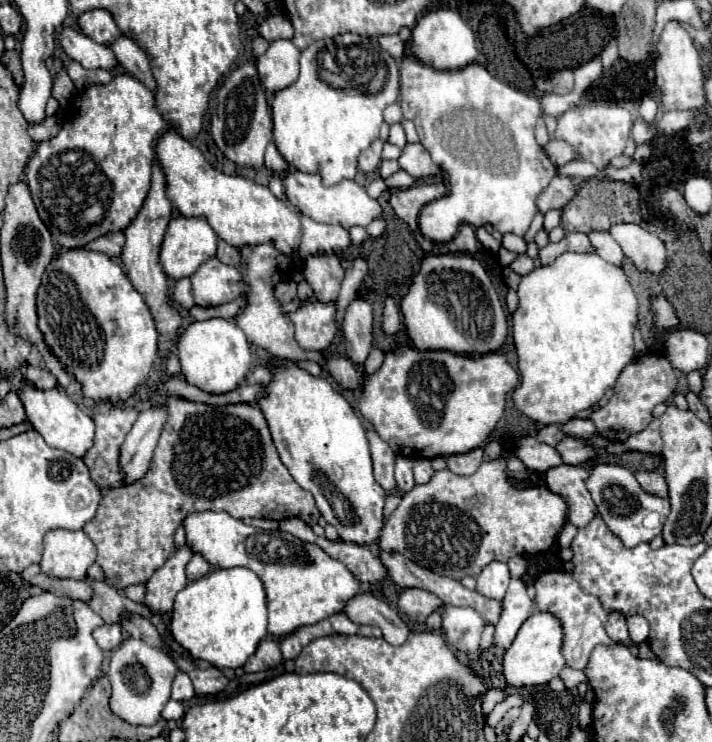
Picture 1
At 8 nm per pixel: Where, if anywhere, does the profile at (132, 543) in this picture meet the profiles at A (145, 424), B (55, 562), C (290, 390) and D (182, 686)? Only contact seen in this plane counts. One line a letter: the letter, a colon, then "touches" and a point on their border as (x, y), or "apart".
A: touches (155, 447)
B: touches (93, 544)
C: touches (284, 463)
D: apart

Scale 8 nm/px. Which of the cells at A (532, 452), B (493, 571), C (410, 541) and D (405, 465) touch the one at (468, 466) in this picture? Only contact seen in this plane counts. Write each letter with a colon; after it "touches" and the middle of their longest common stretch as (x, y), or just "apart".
A: apart
B: apart
C: touches (465, 475)
D: apart

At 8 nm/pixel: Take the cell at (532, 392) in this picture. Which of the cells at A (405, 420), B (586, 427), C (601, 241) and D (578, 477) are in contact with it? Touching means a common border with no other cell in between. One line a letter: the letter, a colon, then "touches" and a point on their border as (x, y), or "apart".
A: touches (517, 384)
B: touches (571, 418)
C: touches (607, 261)
D: apart

